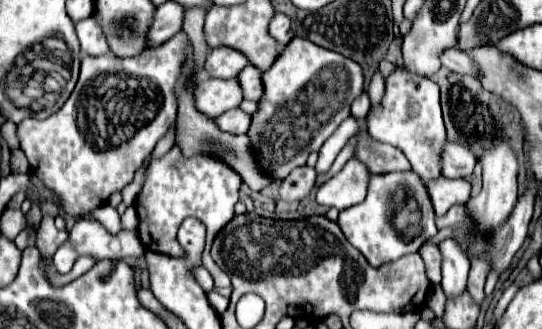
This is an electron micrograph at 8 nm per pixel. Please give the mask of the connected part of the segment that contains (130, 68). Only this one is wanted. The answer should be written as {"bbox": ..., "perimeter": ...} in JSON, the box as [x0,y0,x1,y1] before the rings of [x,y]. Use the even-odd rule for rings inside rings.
{"bbox":[17,32,189,216],"perimeter":[[[185,32],[175,34],[157,48],[147,48],[135,58],[117,58],[103,54],[81,60],[79,82],[65,102],[65,106],[47,120],[25,118],[17,124],[17,138],[25,152],[33,174],[57,196],[61,210],[69,216],[89,214],[101,208],[113,192],[121,192],[131,180],[135,170],[153,152],[155,144],[165,136],[177,116],[175,82],[181,76],[181,68],[189,56],[189,36]]]}

